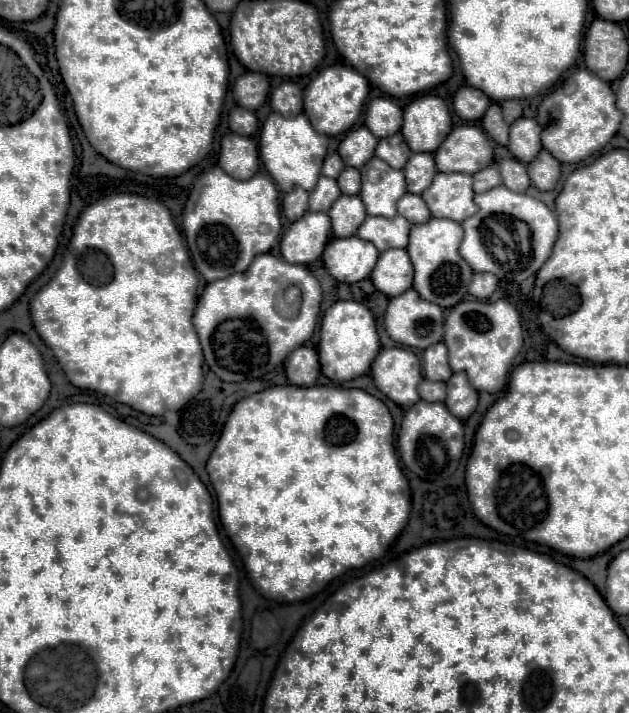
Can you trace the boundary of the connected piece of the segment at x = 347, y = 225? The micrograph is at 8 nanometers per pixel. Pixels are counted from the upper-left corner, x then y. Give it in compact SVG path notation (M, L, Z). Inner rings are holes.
M342 194L328 212L332 220L332 232L334 236L354 236L362 220L366 218L364 204L360 196L346 196Z

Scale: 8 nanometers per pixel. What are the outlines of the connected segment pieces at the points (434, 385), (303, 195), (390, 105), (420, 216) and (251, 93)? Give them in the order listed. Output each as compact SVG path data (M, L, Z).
M422 380L422 384L418 384L418 394L426 402L434 402L434 400L444 402L444 398L446 398L446 384L444 382Z
M294 188L292 192L288 192L288 194L282 198L284 216L286 216L290 222L302 218L304 212L306 212L306 206L308 206L308 192L306 192L304 188Z
M390 97L372 98L368 102L364 122L370 128L370 132L374 132L374 136L386 138L386 136L392 136L400 130L402 110L396 106L396 103Z
M406 192L398 200L398 214L404 216L406 220L410 220L412 224L420 224L420 222L430 220L430 210L426 208L426 202L422 200L422 196L410 194L410 192Z
M246 72L240 78L236 78L232 94L238 106L244 106L248 110L256 110L264 104L270 90L270 82L266 74L260 72Z

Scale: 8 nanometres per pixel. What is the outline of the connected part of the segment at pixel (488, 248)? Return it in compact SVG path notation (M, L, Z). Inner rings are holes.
M506 186L476 194L474 202L480 210L462 222L464 240L460 244L460 256L470 264L470 268L512 282L524 282L528 276L536 274L548 260L558 238L558 220L554 212L538 198L510 192Z

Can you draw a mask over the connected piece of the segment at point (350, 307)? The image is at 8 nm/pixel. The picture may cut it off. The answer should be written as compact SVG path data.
M338 300L324 312L320 324L318 354L320 354L320 370L326 378L334 382L346 382L366 374L378 350L380 350L380 340L376 334L374 316L364 304L354 300Z

